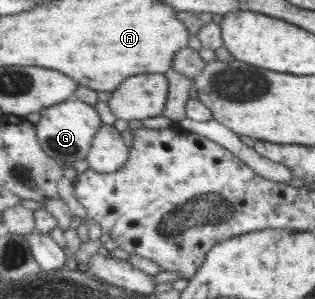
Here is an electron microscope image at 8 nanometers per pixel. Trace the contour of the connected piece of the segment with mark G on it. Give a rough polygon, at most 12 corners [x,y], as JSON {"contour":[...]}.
{"contour":[[93,105],[44,108],[38,141],[63,166],[87,159],[104,125]]}

